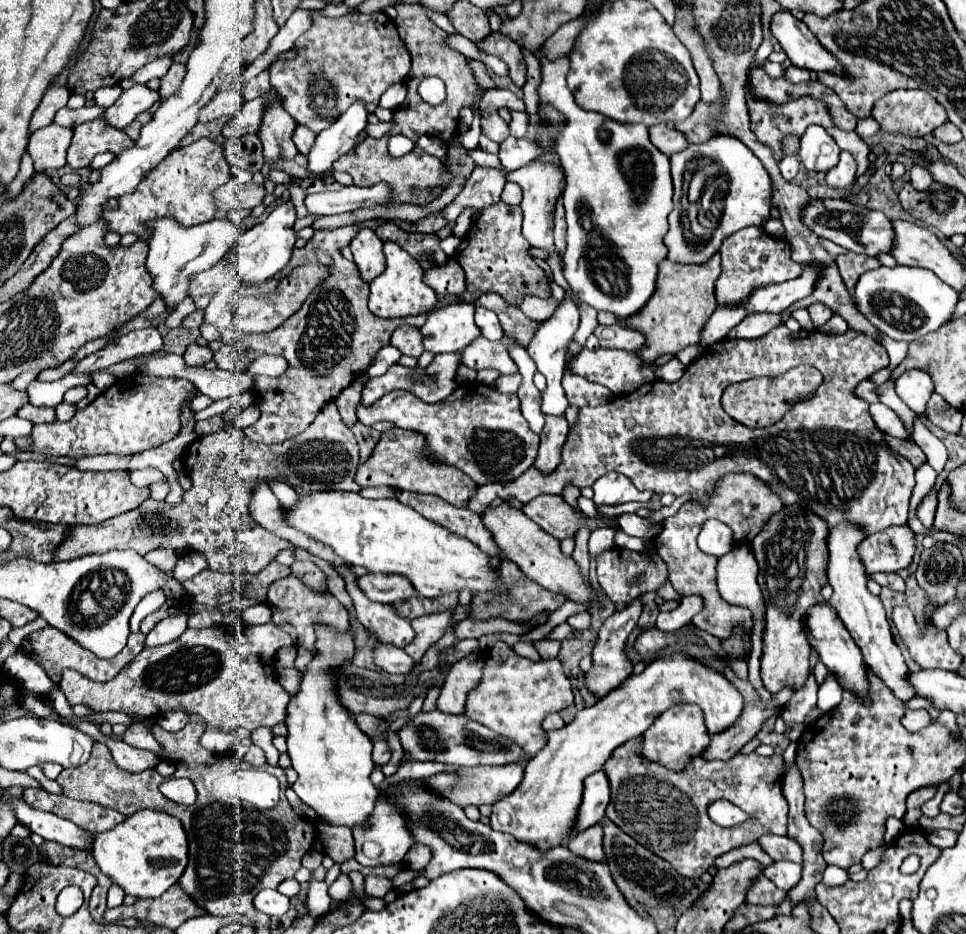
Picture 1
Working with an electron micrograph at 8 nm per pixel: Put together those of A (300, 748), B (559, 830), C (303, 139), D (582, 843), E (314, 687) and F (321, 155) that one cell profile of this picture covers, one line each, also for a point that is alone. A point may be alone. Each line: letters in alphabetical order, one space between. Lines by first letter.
A E
B
C
D
F

